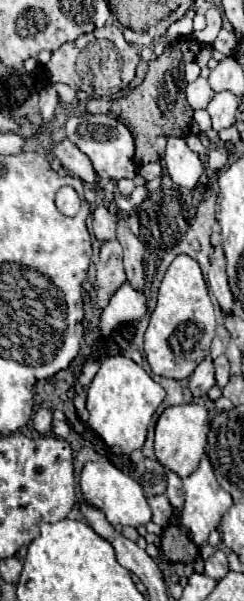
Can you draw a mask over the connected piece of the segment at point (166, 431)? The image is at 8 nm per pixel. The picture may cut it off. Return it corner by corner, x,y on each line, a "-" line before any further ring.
177,405
177,407
167,407
155,425
155,455
157,461
169,469
167,473
167,499
175,509
183,507
183,485
181,485
181,477
191,475
197,469
197,463
201,461
203,453
205,453
205,445
207,445
207,431
209,431
209,423
207,423
207,409
203,405

